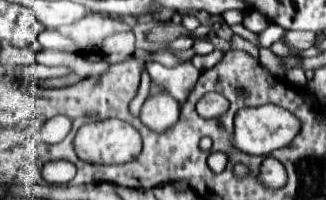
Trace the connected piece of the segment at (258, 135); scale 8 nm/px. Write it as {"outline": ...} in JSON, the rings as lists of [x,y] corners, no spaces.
{"outline":[[[277,105],[243,107],[235,115],[233,147],[267,157],[271,151],[285,147],[299,133],[299,121]]]}

